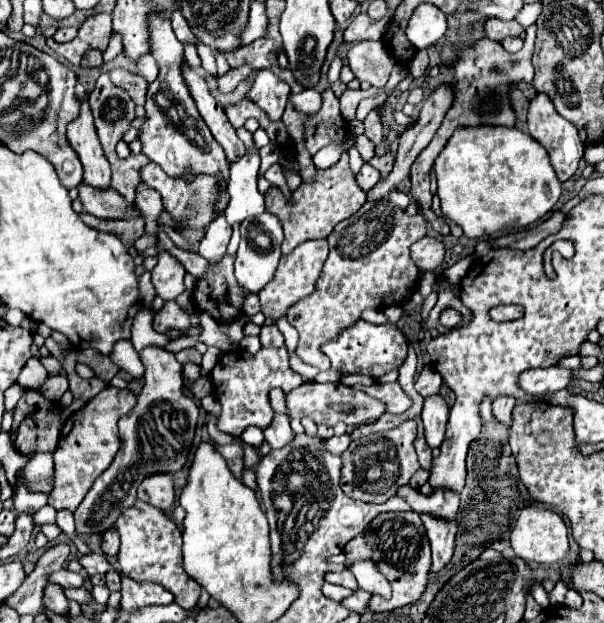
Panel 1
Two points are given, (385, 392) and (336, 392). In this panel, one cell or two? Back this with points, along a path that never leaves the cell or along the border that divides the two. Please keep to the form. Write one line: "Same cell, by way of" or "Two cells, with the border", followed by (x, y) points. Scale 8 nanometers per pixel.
Two cells, with the border (354, 387), (355, 389), (364, 391), (367, 395), (370, 395), (371, 397), (374, 397), (375, 399), (378, 399), (379, 401), (385, 403), (386, 412)

